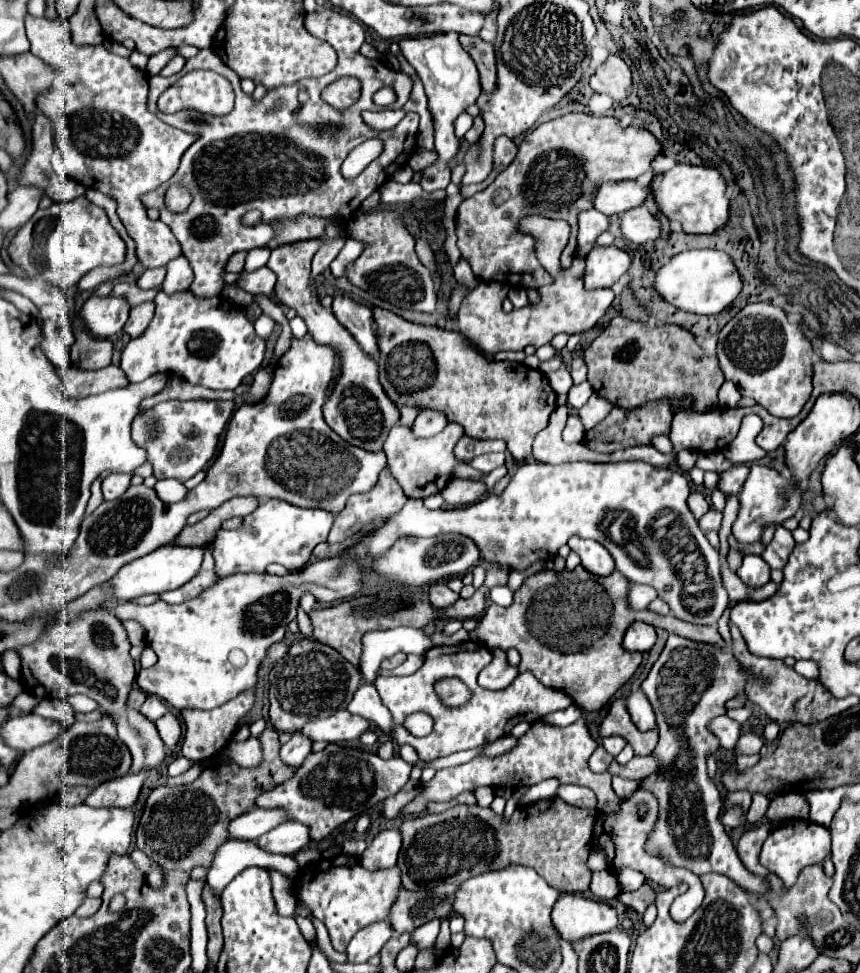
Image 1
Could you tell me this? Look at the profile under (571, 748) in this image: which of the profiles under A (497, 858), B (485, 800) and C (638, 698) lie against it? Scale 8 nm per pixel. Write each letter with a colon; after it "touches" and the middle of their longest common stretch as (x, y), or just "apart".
A: touches (415, 816)
B: touches (484, 786)
C: apart

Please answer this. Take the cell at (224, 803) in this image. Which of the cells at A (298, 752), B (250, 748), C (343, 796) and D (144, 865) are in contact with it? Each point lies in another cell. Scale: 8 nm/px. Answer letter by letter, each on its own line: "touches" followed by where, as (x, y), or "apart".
A: touches (283, 761)
B: touches (254, 765)
C: touches (273, 787)
D: touches (146, 855)

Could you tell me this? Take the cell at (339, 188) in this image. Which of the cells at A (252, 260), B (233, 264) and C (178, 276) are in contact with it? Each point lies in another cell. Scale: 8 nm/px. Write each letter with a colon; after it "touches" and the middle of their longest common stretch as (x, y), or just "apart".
A: touches (255, 247)
B: touches (229, 257)
C: touches (191, 269)

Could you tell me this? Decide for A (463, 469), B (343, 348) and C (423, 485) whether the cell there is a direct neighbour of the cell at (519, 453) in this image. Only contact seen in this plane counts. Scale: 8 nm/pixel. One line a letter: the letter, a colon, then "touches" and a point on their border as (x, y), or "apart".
A: apart
B: touches (383, 388)
C: touches (460, 424)

